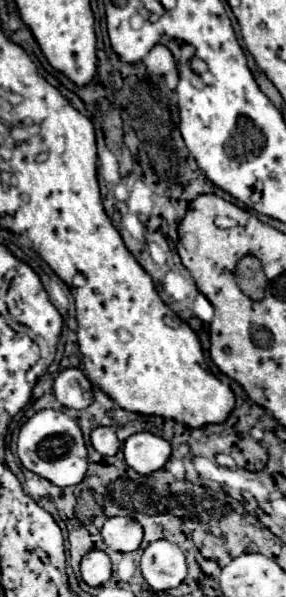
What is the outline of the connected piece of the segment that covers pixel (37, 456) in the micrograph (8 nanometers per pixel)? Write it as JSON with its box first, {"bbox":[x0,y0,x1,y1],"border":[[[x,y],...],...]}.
{"bbox":[17,410,87,486],"border":[[[39,410],[21,426],[17,454],[27,470],[39,474],[41,478],[57,486],[75,486],[85,478],[87,472],[87,448],[83,434],[77,422],[59,410]]]}

